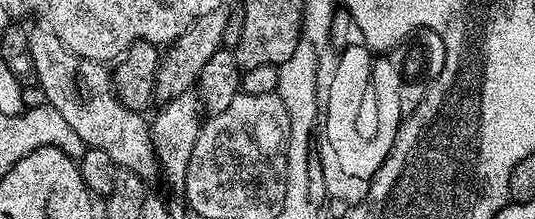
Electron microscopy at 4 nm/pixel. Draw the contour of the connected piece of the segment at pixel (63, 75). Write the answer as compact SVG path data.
M36 29L30 31L30 48L32 49L32 61L38 74L37 86L42 87L46 94L45 102L56 109L76 129L76 134L82 138L87 147L104 149L108 157L118 168L124 171L131 171L141 177L141 179L153 180L156 175L156 164L154 161L154 146L150 140L150 123L145 114L128 109L118 100L118 94L114 91L114 80L109 70L105 71L103 64L97 59L85 59L76 53L66 49L64 41L56 37L49 29Z

